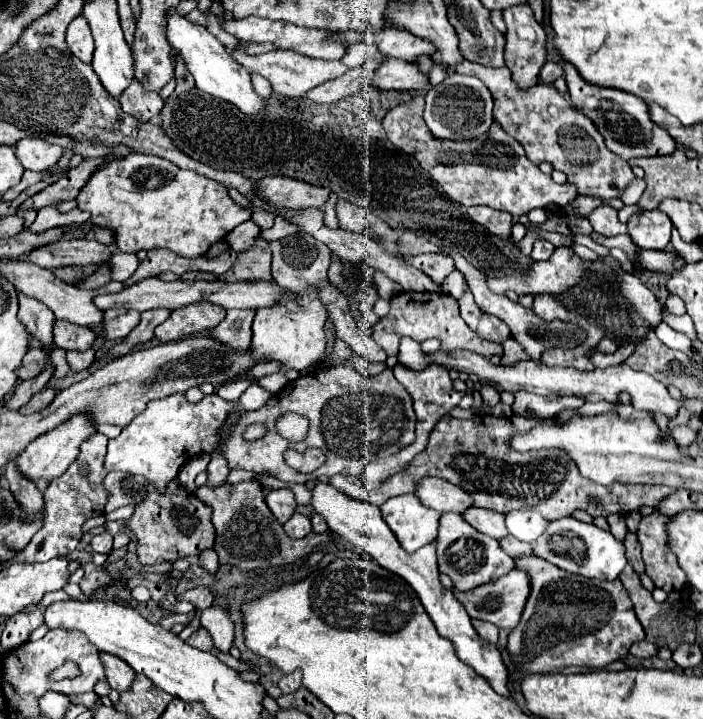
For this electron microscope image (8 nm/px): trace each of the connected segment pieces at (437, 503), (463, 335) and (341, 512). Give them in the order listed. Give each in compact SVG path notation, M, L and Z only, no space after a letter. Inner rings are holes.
M423 478L423 482L419 482L419 490L415 492L419 494L419 500L427 508L433 508L443 514L445 512L463 514L465 510L475 506L469 492L443 478Z
M401 292L395 298L391 298L391 310L387 316L379 318L373 326L367 328L367 334L387 352L387 356L397 356L399 352L399 340L409 336L413 340L427 340L427 338L437 338L441 342L441 350L451 352L451 350L479 350L485 358L491 356L501 356L503 346L479 338L461 318L459 314L459 304L455 298L447 294L419 294L419 292Z
M317 482L315 488L311 490L311 506L313 510L325 518L327 526L331 532L343 536L349 544L357 546L361 552L369 554L371 560L375 560L379 566L383 566L385 570L405 578L411 588L417 592L417 596L421 598L421 604L425 606L427 614L431 616L437 632L447 638L453 646L455 646L455 654L459 658L463 658L463 662L467 666L471 666L479 676L483 676L485 680L489 680L489 684L493 686L495 692L509 696L509 688L507 688L507 666L503 662L501 652L497 650L495 644L489 644L487 640L483 640L475 628L471 626L471 618L465 612L463 604L453 596L451 590L445 590L439 582L439 570L437 570L437 558L435 558L435 542L419 548L415 554L409 554L401 548L401 544L397 542L395 534L389 530L389 526L383 522L381 510L369 502L361 502L355 498L345 496L343 492L339 492L335 486L329 486L325 482Z

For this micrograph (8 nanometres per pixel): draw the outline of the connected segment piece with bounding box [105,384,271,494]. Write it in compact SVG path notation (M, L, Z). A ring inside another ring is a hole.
M251 384L239 400L223 400L217 394L205 396L197 404L189 404L187 398L175 396L175 398L163 398L163 402L149 402L147 410L131 422L131 426L125 426L119 438L109 440L107 456L105 456L105 468L121 470L129 474L141 474L149 482L155 482L155 492L163 494L167 484L177 478L182 466L188 459L197 454L211 454L219 444L219 432L225 424L225 420L235 412L251 412L265 406L265 402L271 398L267 390L263 390L257 384Z

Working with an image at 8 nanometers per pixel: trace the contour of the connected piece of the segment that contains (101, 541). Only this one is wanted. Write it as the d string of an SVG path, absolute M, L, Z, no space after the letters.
M101 532L101 534L93 536L93 540L91 540L93 552L99 552L99 554L109 554L111 544L113 544L113 536L109 532Z

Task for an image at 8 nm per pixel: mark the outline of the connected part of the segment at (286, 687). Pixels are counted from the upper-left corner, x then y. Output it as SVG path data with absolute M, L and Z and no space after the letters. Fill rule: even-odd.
M295 670L295 672L291 672L291 674L285 674L285 676L281 676L281 680L279 680L279 688L283 690L283 694L295 692L295 690L299 688L299 684L301 684L301 672L299 672L299 670Z

